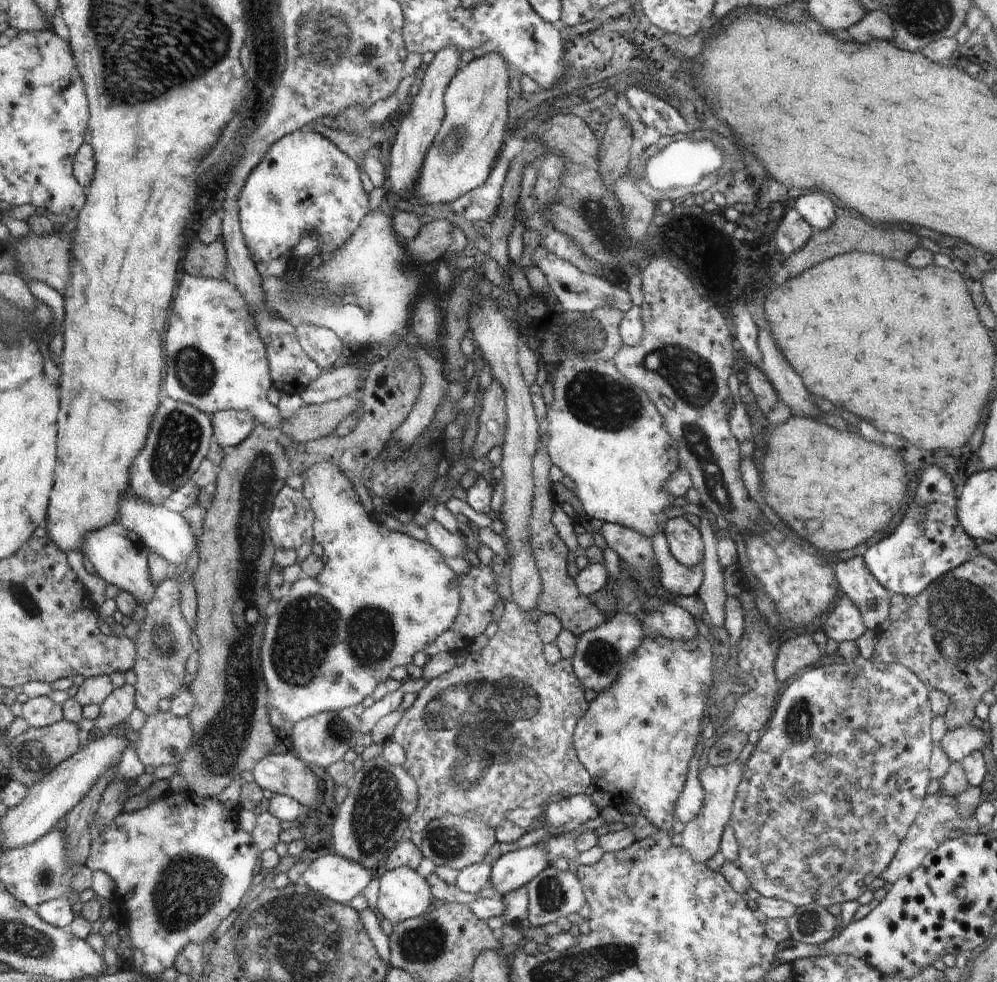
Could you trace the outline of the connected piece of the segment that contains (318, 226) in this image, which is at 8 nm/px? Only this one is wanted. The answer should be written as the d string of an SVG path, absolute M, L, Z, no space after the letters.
M308 128L285 134L268 150L264 162L259 162L248 175L243 189L240 190L240 230L248 246L251 259L256 262L270 263L282 254L290 255L300 240L314 239L318 242L321 253L315 259L309 259L315 266L346 245L355 230L368 214L368 198L360 182L358 166L342 154L328 138Z

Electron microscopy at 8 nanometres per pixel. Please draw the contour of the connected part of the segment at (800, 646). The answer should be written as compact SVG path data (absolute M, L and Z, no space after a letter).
M804 634L786 640L781 645L776 665L780 682L786 682L792 674L798 672L798 668L812 666L818 658L820 658L818 646Z

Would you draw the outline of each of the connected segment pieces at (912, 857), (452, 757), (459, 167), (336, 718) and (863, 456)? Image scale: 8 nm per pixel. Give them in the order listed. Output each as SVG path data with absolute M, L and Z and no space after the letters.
M940 790L934 794L928 795L928 798L924 800L922 810L916 816L916 820L910 826L908 834L904 836L902 842L900 842L900 848L894 856L894 860L888 864L886 870L882 872L882 878L890 884L899 880L899 878L907 877L908 874L914 873L919 865L922 864L924 856L930 853L932 850L938 848L938 844L942 840L946 840L946 836L954 830L954 828L960 828L964 834L976 834L980 828L978 828L978 822L974 820L974 813L968 818L962 818L958 812L958 798L951 796L950 794L944 794Z
M504 600L503 603L505 608L504 614L499 619L494 631L486 638L482 649L478 652L470 651L463 664L460 664L460 666L456 665L448 672L429 680L428 684L417 694L417 698L412 706L403 712L402 718L400 718L391 734L390 742L396 742L404 749L404 770L410 771L419 784L419 808L415 810L413 816L408 821L408 828L412 832L422 832L435 819L447 817L448 815L470 819L480 818L490 828L494 829L502 825L504 821L512 820L516 826L520 826L520 828L526 831L540 825L545 820L546 801L550 796L559 793L564 798L570 798L576 794L584 794L586 788L594 783L590 772L579 761L574 743L576 725L590 708L590 703L586 701L586 696L584 695L586 686L578 675L574 676L572 659L564 660L561 658L558 664L552 664L547 661L546 654L544 654L545 645L538 632L538 624L532 621L529 612L525 611L519 603L512 600Z
M488 53L474 58L452 78L446 92L446 116L434 144L428 149L418 185L406 202L445 204L482 186L490 174L504 138L508 114L507 60Z
M344 708L336 710L336 712L323 712L304 718L303 721L293 725L287 739L289 748L302 762L306 762L308 766L328 768L335 762L342 761L344 754L350 748L361 743L362 736L363 720L360 719L358 710Z
M790 415L786 422L773 428L763 460L758 475L760 493L765 503L786 522L794 534L816 550L846 552L866 542L874 530L882 532L888 526L888 512L892 520L906 494L906 464L894 448L868 442L860 434L854 434L848 429L836 430L836 427L820 424L813 418Z

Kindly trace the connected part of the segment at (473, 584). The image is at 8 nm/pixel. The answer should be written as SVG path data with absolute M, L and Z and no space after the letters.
M482 563L479 566L471 565L467 572L460 574L462 604L459 606L459 614L455 618L454 624L448 626L448 630L438 640L426 647L424 653L427 657L434 656L438 652L449 652L451 654L462 652L462 648L468 646L468 642L474 640L478 634L482 634L486 630L486 626L490 624L490 620L492 620L492 608L494 608L494 604L498 600L496 588L496 581L498 580L492 571L492 567Z

